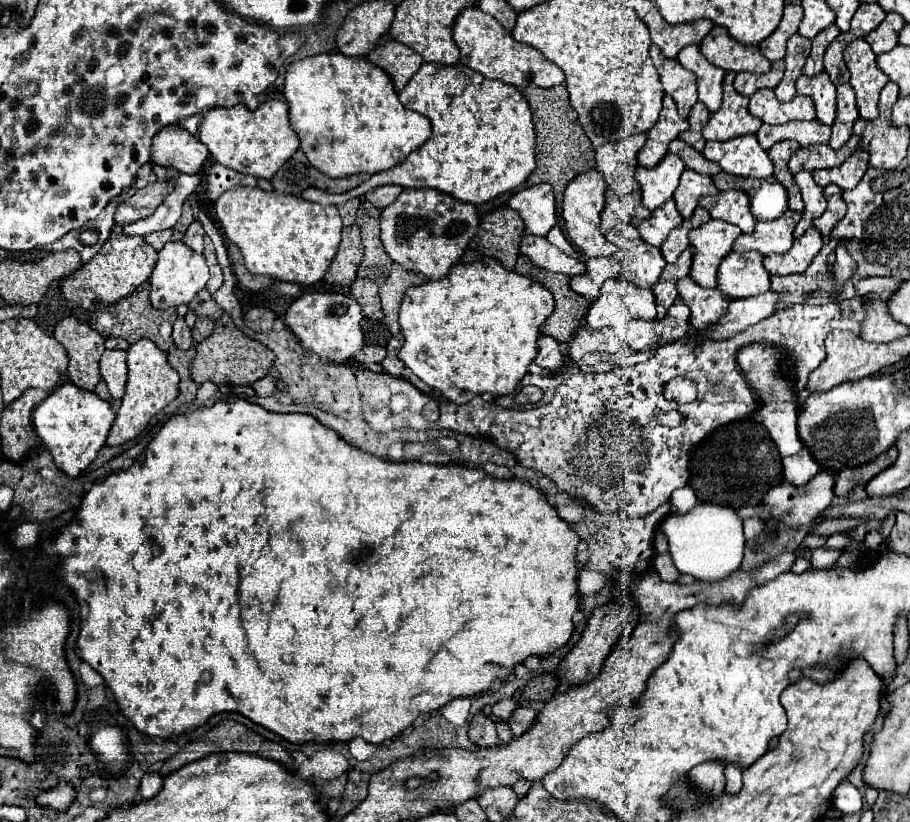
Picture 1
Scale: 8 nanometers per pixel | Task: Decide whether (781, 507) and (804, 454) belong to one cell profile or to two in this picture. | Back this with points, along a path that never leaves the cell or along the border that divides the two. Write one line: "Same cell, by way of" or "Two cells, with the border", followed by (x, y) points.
Two cells, with the border (785, 481), (799, 487), (803, 486), (816, 476), (818, 472), (821, 472), (821, 469)

